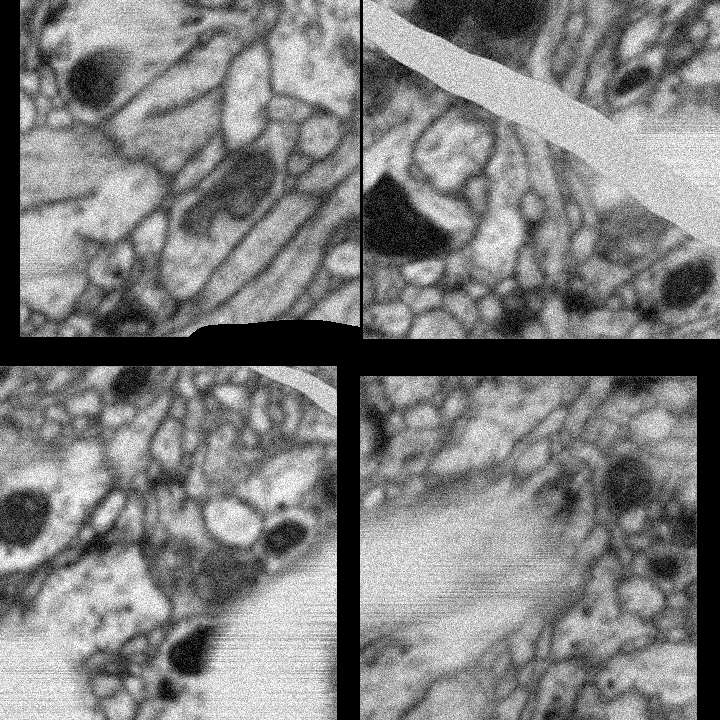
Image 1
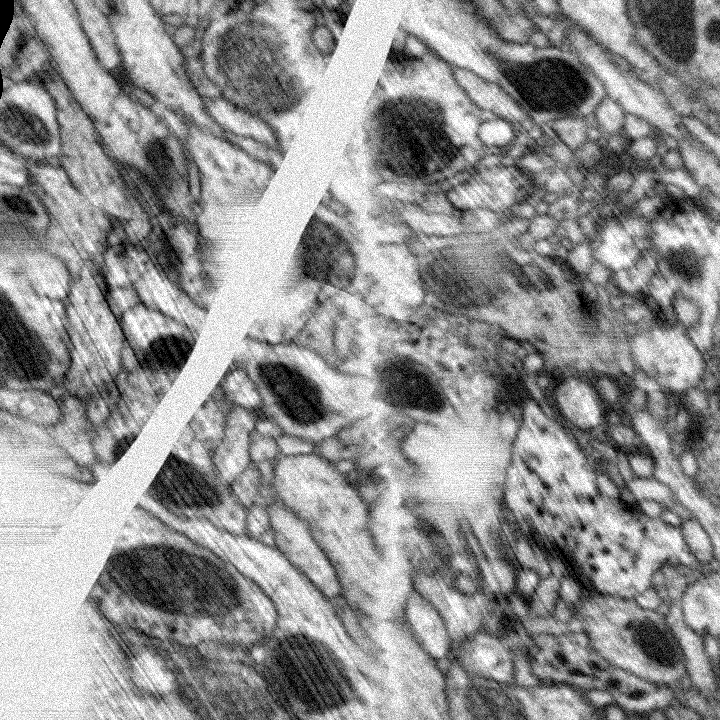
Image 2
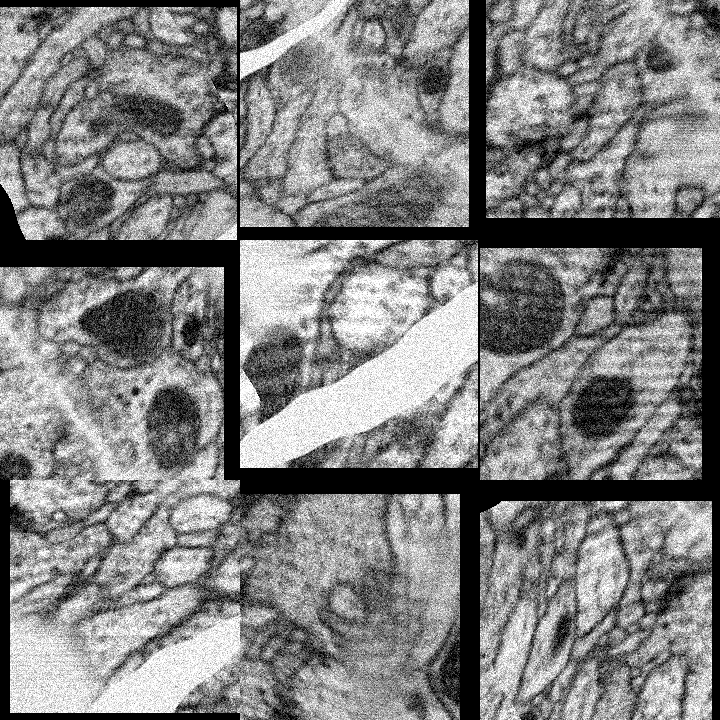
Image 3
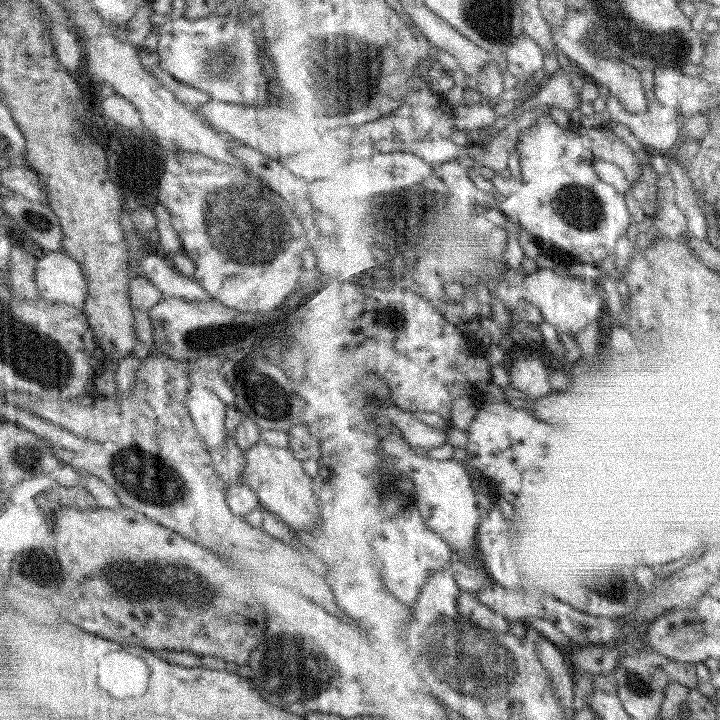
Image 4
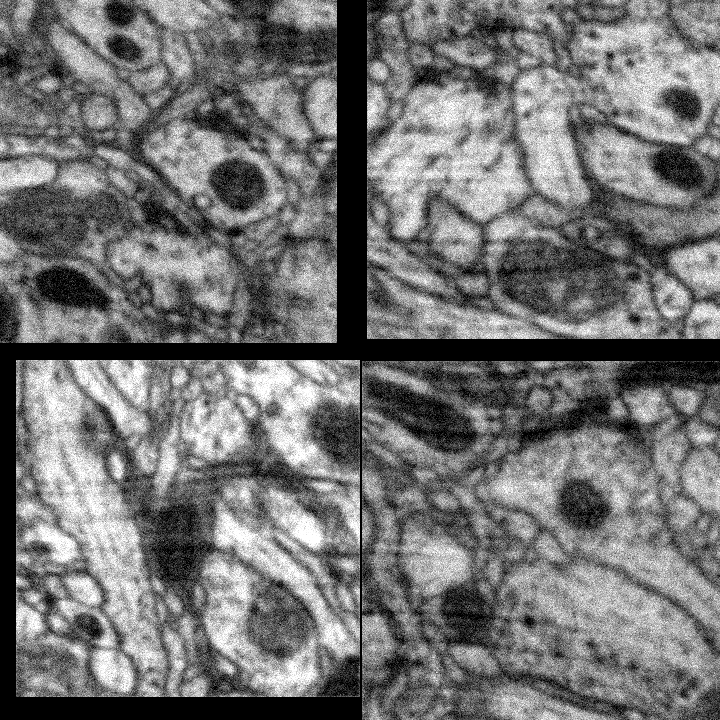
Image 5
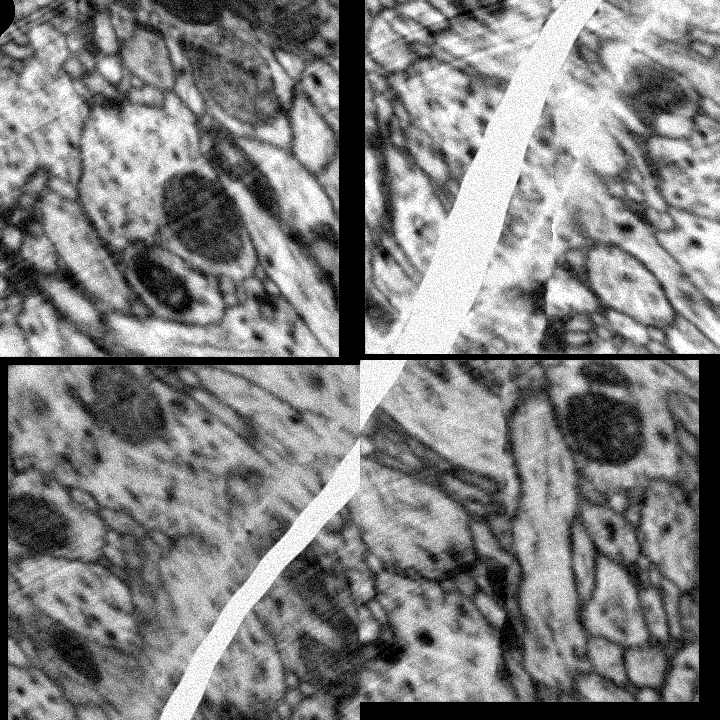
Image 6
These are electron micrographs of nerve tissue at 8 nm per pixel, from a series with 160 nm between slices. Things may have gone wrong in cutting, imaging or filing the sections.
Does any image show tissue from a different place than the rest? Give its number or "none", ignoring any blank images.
6

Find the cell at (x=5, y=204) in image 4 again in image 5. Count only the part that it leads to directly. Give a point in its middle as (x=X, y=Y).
(x=91, y=624)

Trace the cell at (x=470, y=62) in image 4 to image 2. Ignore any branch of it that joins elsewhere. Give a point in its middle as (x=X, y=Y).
(x=486, y=95)

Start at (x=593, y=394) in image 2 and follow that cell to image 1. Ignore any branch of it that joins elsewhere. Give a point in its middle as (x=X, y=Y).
(x=123, y=708)

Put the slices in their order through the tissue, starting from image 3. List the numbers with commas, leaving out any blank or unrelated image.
3, 2, 4, 5, 1

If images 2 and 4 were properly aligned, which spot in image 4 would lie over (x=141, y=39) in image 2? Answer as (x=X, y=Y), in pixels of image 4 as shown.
(x=91, y=33)

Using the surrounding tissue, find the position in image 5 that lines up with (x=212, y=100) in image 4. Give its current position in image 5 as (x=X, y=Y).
(x=230, y=475)

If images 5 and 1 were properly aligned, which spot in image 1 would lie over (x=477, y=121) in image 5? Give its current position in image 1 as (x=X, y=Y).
(x=317, y=18)

